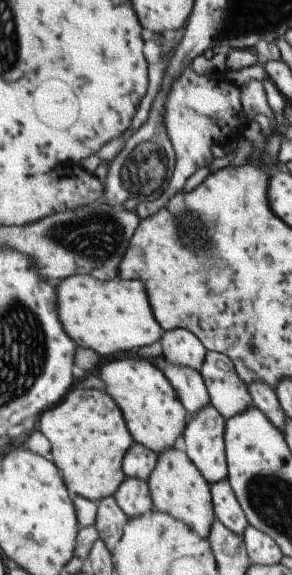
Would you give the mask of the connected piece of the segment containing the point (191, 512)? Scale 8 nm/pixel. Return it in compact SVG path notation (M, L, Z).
M175 447L165 449L158 456L157 467L148 482L157 511L174 517L177 521L182 521L201 539L208 537L209 528L216 520L215 510L212 508L211 486L204 477L201 477L196 465L189 461L188 454Z

